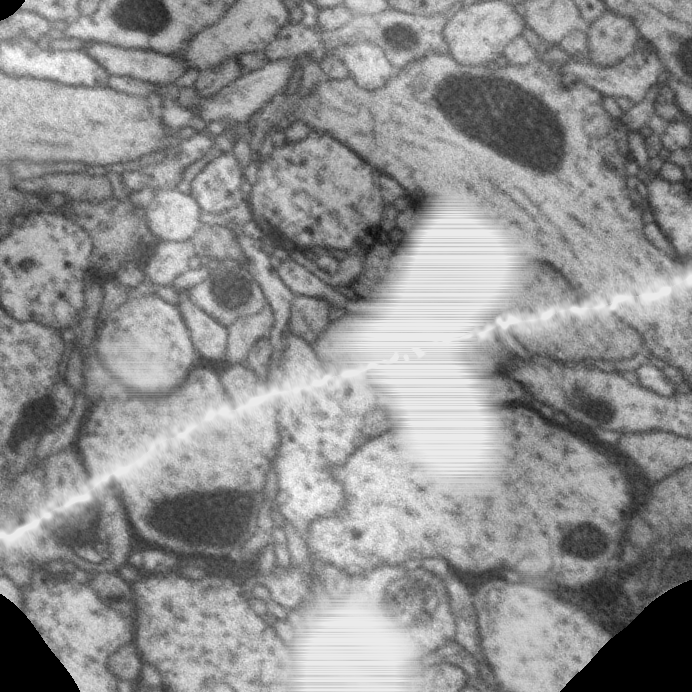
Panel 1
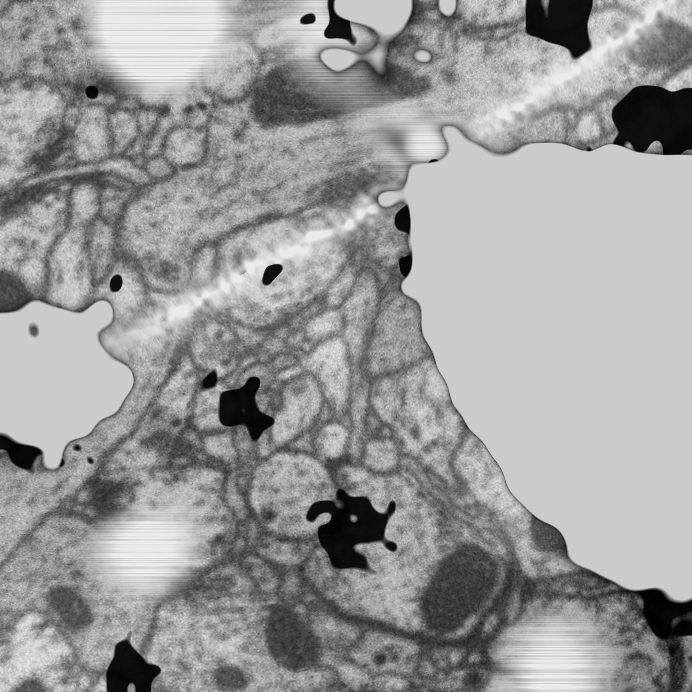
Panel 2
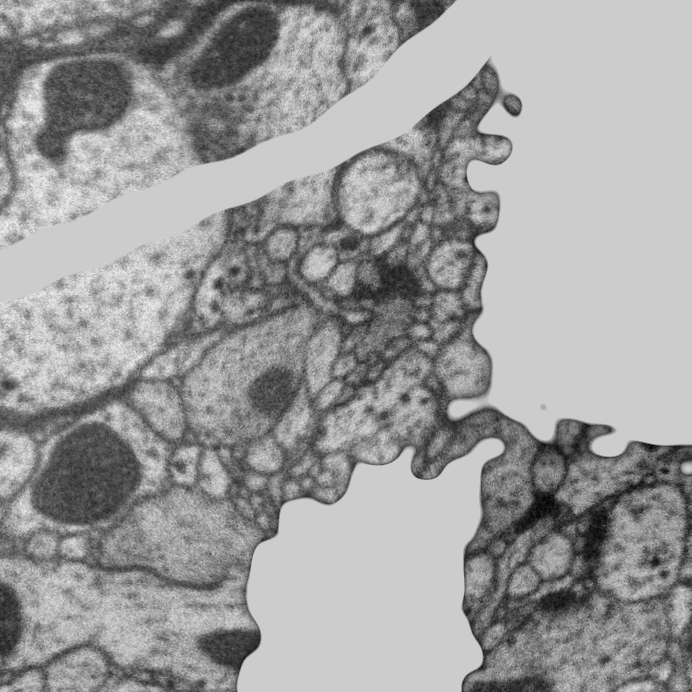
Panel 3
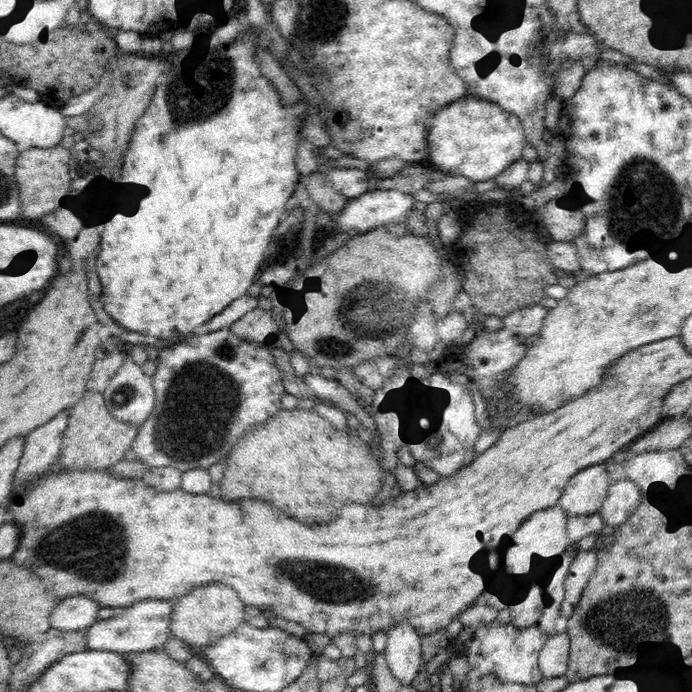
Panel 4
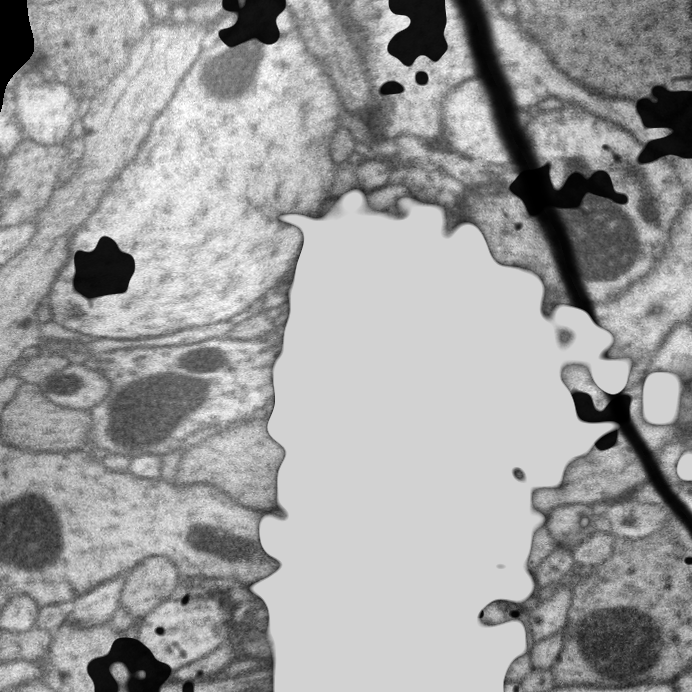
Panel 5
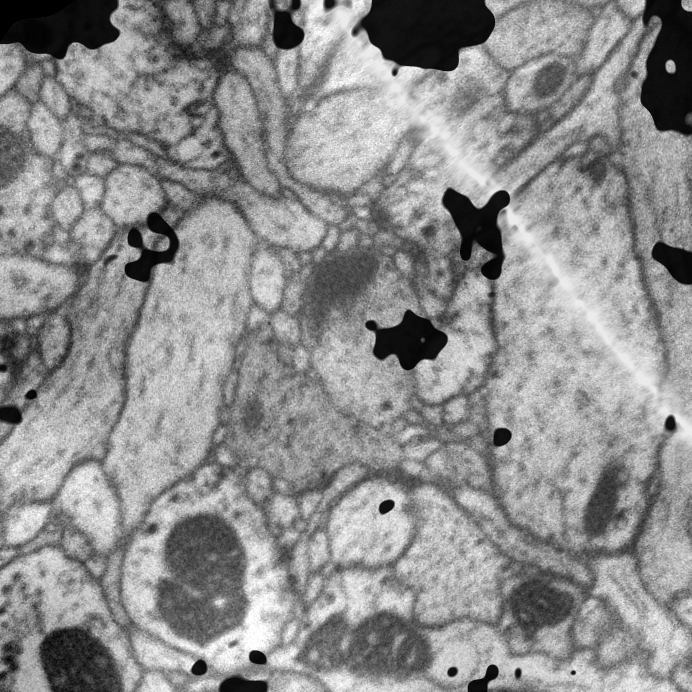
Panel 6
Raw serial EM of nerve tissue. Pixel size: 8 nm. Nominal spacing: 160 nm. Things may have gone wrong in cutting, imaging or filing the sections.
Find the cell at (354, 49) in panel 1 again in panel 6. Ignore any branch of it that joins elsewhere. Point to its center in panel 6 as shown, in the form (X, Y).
(93, 228)

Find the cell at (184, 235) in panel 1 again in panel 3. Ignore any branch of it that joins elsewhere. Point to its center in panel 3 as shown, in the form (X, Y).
(448, 264)

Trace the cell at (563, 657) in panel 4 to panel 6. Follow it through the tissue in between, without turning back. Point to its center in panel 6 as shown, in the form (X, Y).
(45, 132)

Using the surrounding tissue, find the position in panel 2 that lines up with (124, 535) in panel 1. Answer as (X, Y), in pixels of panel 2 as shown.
(445, 645)

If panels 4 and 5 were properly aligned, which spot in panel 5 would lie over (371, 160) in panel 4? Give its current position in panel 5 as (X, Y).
(392, 146)

